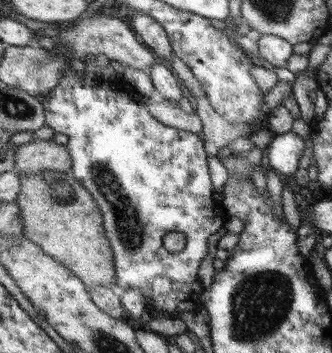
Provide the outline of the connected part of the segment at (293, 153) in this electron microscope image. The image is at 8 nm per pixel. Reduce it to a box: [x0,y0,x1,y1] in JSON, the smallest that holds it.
[265,131,305,181]

